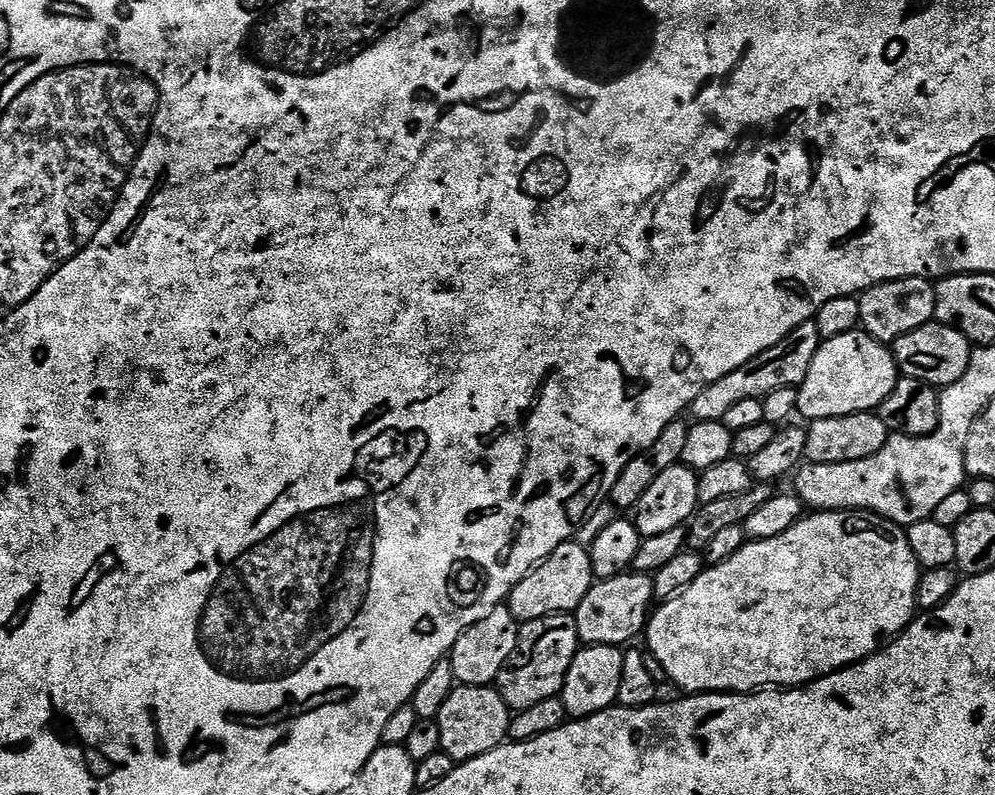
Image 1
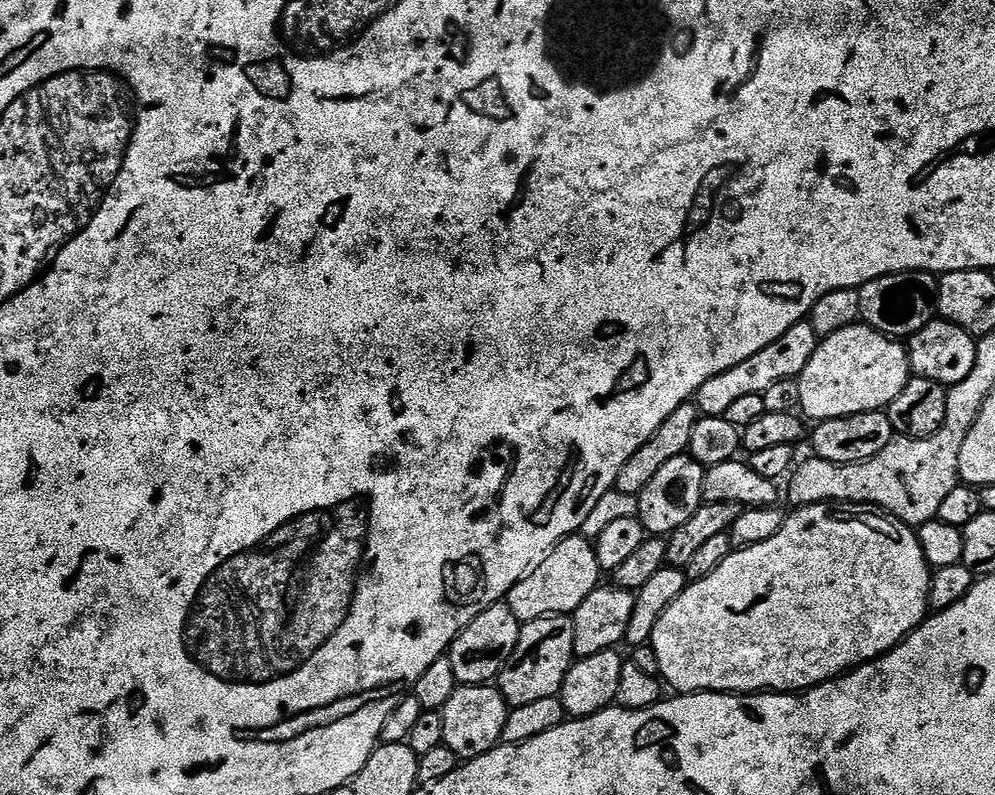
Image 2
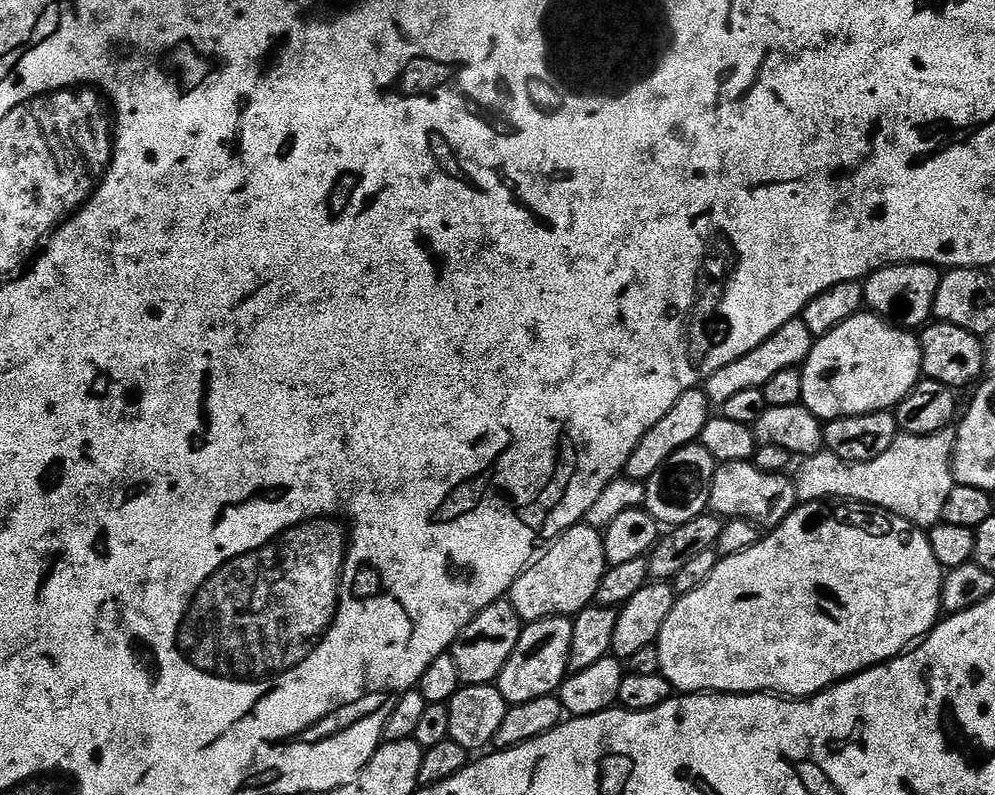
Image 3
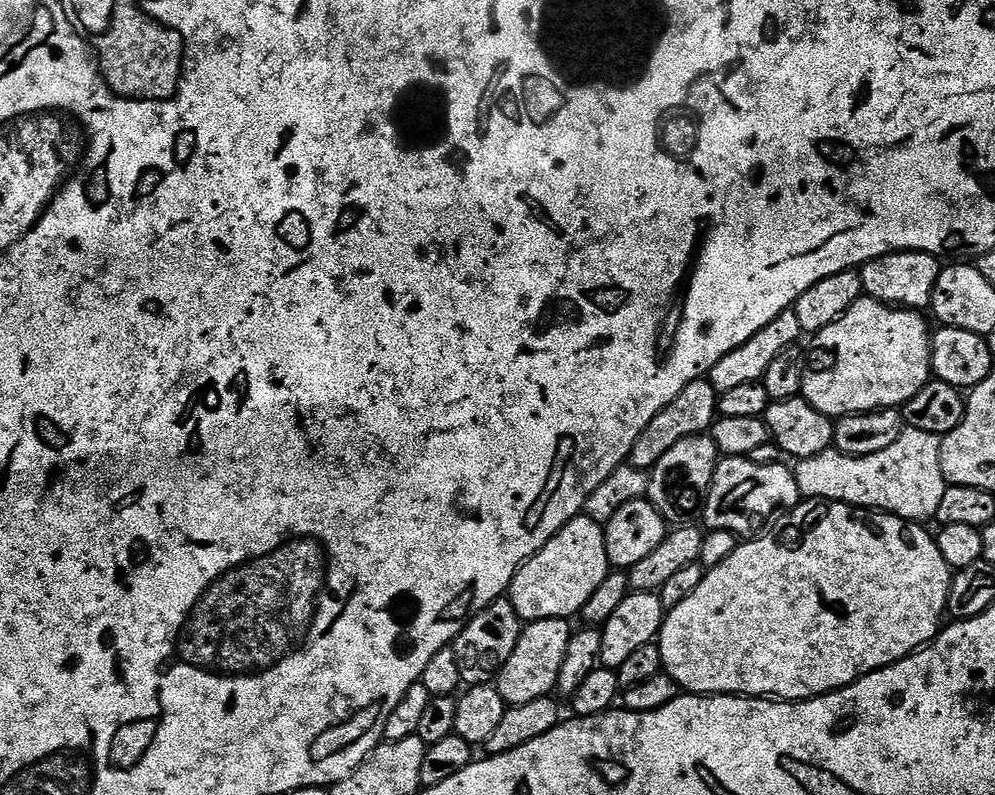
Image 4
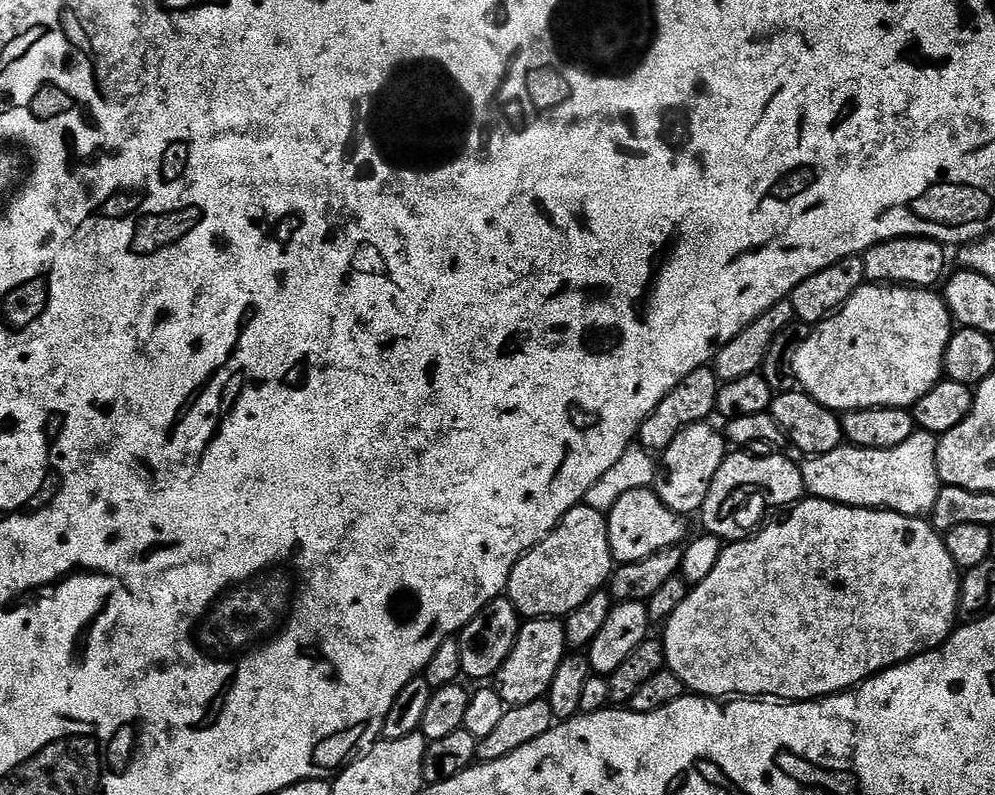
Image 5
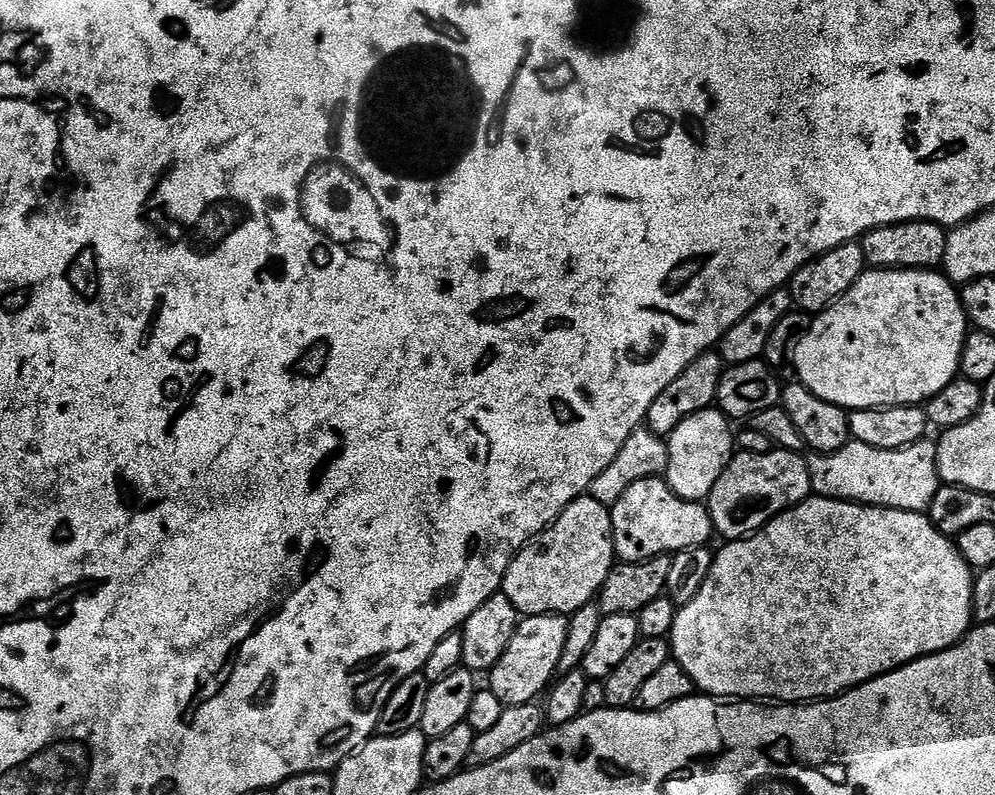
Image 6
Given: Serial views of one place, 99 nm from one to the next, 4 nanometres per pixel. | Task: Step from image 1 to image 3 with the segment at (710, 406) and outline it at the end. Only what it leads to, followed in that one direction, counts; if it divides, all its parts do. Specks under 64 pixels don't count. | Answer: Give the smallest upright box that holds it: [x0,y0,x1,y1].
[702,318,814,406]

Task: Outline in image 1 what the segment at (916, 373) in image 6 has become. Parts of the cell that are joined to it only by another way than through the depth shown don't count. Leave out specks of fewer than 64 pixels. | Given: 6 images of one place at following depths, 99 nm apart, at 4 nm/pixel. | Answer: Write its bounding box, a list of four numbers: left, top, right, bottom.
[796,330,897,422]

